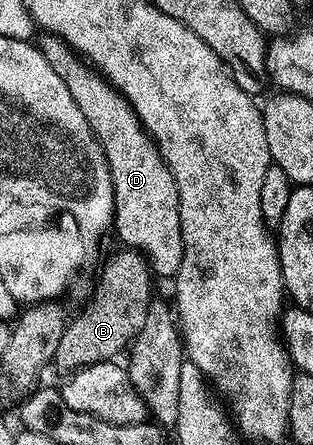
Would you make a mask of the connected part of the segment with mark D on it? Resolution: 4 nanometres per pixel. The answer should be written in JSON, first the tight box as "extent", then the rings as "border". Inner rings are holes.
{"extent":[42,36,184,278],"border":[[[60,36],[45,37],[44,45],[42,44],[44,57],[50,67],[58,71],[58,79],[66,83],[66,91],[74,95],[74,103],[78,103],[82,115],[86,115],[86,123],[90,123],[92,134],[100,142],[108,160],[116,200],[114,233],[120,236],[119,244],[141,253],[157,278],[175,278],[184,250],[180,234],[178,187],[156,140],[149,135],[124,94],[102,72],[77,56]]]}

